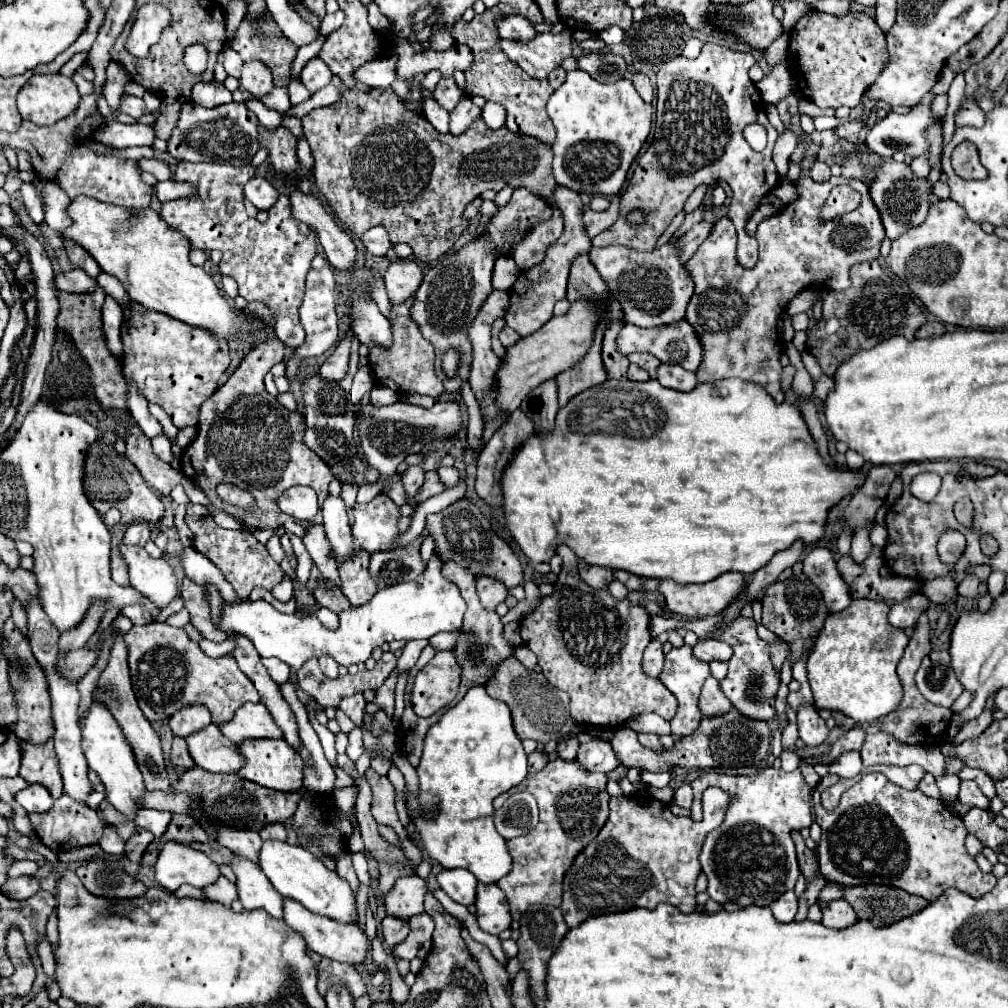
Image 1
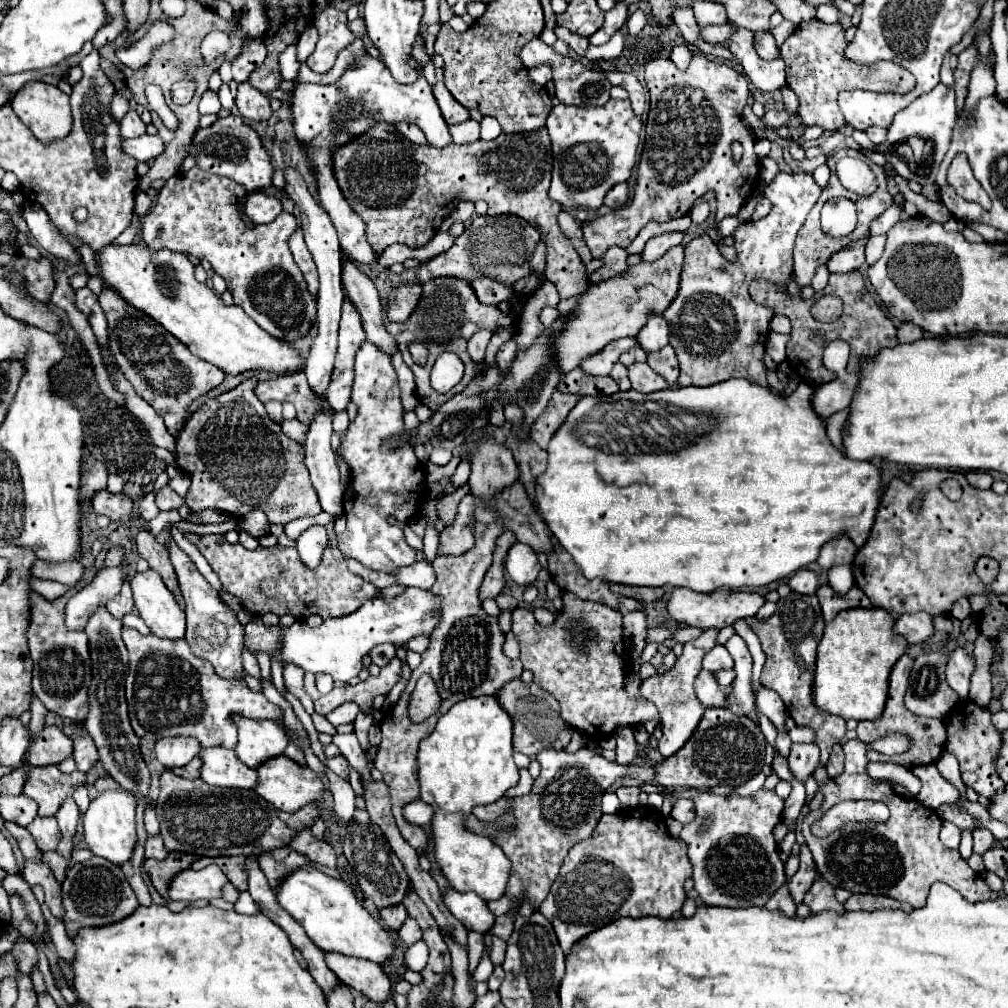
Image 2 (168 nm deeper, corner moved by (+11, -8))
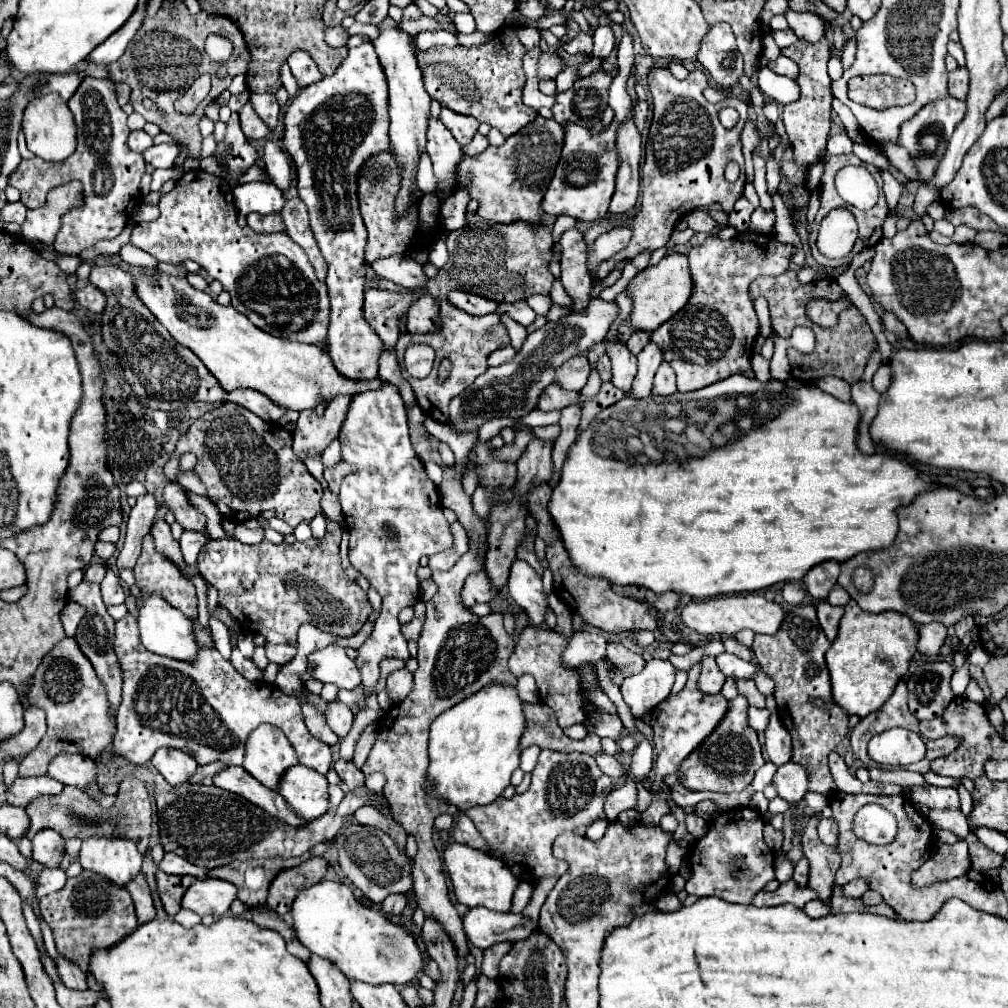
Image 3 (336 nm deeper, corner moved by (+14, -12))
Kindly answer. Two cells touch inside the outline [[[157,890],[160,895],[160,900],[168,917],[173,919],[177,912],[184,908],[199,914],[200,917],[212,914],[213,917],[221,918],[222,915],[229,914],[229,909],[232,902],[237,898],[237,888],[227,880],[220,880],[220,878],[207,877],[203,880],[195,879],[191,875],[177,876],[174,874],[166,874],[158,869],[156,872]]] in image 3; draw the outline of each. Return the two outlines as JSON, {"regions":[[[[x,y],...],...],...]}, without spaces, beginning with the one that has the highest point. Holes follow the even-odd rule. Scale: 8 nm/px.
{"regions":[[[[160,869],[156,872],[155,877],[160,900],[166,909],[166,913],[168,913],[168,917],[173,919],[173,916],[181,910],[183,894],[192,885],[195,877],[191,875],[166,874]]],[[[207,877],[195,879],[183,894],[181,908],[199,914],[200,917],[212,914],[221,918],[229,914],[232,902],[237,898],[237,888],[227,880]]]]}

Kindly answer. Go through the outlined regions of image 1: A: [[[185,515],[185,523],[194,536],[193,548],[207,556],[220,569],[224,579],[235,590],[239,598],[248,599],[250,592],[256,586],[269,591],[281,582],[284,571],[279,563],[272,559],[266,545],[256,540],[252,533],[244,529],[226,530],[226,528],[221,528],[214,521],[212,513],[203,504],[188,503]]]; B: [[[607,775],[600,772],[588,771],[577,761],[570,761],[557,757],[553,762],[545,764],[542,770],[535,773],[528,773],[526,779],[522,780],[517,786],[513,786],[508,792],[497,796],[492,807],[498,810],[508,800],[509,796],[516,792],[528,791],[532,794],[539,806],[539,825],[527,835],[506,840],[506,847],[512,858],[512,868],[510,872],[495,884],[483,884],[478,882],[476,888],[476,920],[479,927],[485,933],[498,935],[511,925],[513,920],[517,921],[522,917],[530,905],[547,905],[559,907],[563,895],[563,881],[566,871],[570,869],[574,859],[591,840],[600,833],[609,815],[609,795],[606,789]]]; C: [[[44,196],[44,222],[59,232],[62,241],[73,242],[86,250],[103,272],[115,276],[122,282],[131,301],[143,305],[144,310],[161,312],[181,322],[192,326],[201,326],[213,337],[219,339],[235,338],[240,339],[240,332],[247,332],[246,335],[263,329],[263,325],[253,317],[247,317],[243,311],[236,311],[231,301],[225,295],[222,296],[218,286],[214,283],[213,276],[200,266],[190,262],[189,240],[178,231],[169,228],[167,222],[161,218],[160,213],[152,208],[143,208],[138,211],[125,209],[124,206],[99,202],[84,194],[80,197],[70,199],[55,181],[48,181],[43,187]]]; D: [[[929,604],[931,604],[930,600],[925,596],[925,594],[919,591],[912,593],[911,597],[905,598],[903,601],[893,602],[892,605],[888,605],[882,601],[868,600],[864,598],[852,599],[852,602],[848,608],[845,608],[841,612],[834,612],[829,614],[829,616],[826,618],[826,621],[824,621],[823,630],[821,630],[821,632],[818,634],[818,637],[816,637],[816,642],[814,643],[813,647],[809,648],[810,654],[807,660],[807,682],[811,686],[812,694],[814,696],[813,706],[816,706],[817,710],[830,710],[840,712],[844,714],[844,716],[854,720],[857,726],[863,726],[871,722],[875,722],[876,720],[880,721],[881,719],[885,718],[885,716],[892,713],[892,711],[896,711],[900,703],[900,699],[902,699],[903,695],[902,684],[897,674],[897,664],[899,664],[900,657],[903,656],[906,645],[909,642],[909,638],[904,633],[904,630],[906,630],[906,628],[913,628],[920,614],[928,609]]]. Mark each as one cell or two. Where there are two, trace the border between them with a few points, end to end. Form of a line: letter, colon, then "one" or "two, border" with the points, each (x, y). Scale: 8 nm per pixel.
A: one
B: two, border (495, 884), (503, 892), (513, 919)
C: two, border (71, 199), (65, 208), (70, 222), (59, 232)
D: two, border (890, 605), (886, 615), (887, 621), (903, 630)

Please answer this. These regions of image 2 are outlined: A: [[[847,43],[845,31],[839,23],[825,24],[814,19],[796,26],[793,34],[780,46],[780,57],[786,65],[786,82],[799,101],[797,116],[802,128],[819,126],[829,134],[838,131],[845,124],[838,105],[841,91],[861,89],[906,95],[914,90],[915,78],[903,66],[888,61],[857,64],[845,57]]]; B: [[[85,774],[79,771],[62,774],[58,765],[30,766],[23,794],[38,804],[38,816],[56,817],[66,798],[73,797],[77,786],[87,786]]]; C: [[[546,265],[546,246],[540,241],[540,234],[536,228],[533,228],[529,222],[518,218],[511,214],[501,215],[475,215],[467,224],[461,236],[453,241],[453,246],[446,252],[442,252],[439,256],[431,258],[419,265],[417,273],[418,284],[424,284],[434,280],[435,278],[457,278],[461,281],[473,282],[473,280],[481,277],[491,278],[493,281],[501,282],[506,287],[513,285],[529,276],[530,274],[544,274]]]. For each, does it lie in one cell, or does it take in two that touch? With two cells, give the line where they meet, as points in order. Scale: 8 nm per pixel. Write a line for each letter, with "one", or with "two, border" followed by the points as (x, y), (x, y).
A: one
B: one
C: two, border (539, 240), (529, 260), (529, 264), (534, 272)

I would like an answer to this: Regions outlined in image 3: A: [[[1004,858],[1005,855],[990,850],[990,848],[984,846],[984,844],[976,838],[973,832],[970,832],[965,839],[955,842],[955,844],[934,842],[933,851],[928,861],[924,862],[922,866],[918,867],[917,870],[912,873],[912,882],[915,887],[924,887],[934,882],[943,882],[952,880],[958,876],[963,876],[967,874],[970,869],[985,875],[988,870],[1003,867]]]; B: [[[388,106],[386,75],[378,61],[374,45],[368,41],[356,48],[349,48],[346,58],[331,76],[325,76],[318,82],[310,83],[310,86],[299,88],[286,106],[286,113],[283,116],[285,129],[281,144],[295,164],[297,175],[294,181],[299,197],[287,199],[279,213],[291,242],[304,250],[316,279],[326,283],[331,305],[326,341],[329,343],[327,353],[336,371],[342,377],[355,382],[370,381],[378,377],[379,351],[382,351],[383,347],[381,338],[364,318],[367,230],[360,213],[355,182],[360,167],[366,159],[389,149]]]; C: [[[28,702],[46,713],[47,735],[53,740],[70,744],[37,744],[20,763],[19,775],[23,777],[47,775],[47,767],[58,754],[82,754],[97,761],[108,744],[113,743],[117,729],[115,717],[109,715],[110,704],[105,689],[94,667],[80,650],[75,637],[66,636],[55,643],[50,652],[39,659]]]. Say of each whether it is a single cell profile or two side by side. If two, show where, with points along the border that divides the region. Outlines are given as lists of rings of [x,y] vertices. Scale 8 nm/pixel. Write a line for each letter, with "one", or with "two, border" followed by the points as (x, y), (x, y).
A: two, border (965, 839), (968, 854), (972, 868)
B: two, border (299, 197), (306, 207), (309, 227), (326, 265), (325, 281)
C: one

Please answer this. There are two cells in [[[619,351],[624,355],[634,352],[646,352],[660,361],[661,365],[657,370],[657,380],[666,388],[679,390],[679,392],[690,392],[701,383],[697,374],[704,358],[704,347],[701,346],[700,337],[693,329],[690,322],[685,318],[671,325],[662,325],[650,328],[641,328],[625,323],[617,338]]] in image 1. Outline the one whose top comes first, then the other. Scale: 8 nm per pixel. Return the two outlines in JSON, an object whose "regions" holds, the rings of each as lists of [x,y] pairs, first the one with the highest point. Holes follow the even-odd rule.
{"regions":[[[[685,318],[672,322],[671,325],[650,328],[641,328],[625,323],[618,335],[617,345],[619,351],[624,355],[630,355],[634,352],[650,353],[656,356],[660,363],[680,364],[682,368],[694,373],[700,369],[704,358],[704,347],[701,346],[700,337]]],[[[661,363],[657,380],[662,386],[679,392],[690,392],[701,384],[696,373],[682,368],[680,364]]]]}

